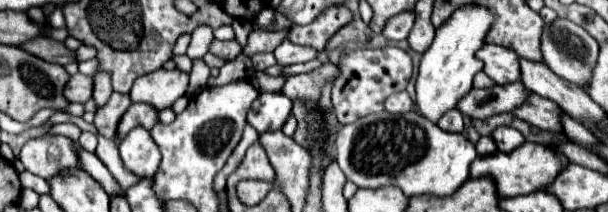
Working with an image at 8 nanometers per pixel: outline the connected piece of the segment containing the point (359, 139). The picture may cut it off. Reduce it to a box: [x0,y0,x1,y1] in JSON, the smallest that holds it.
[336,110,476,196]

